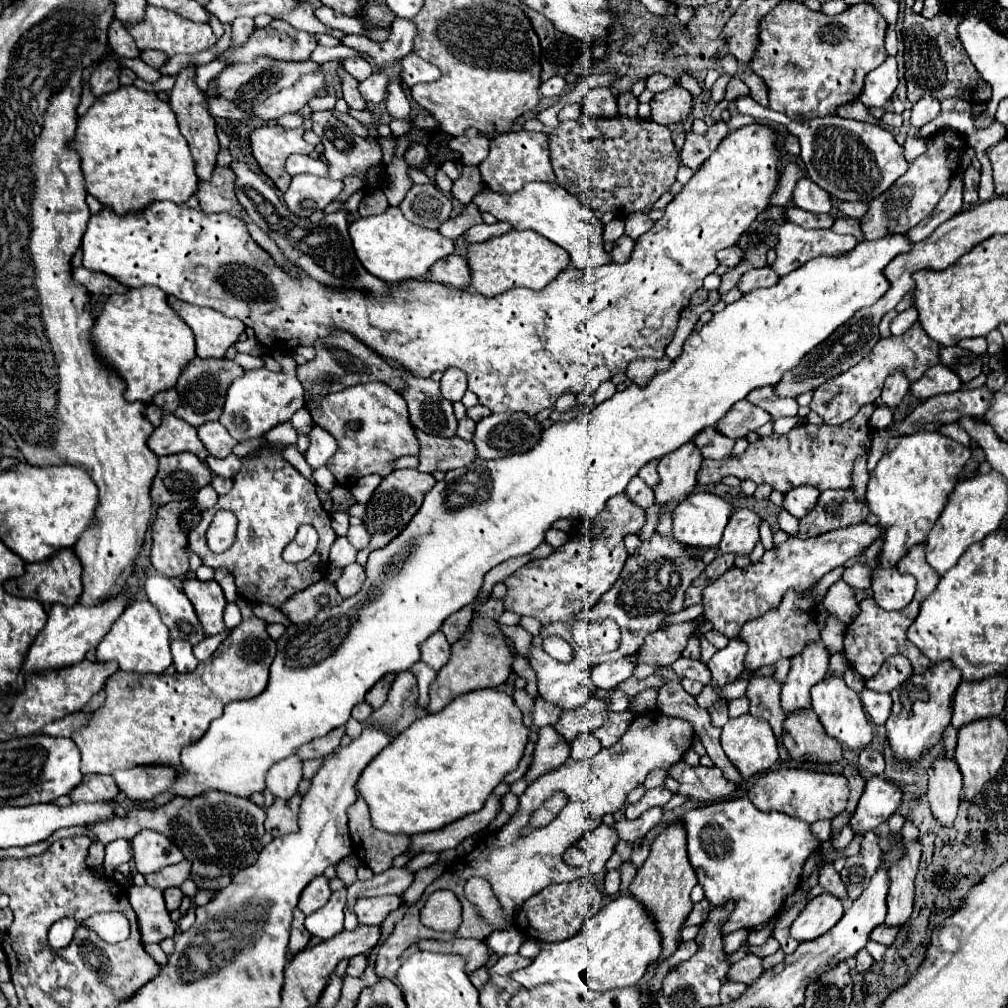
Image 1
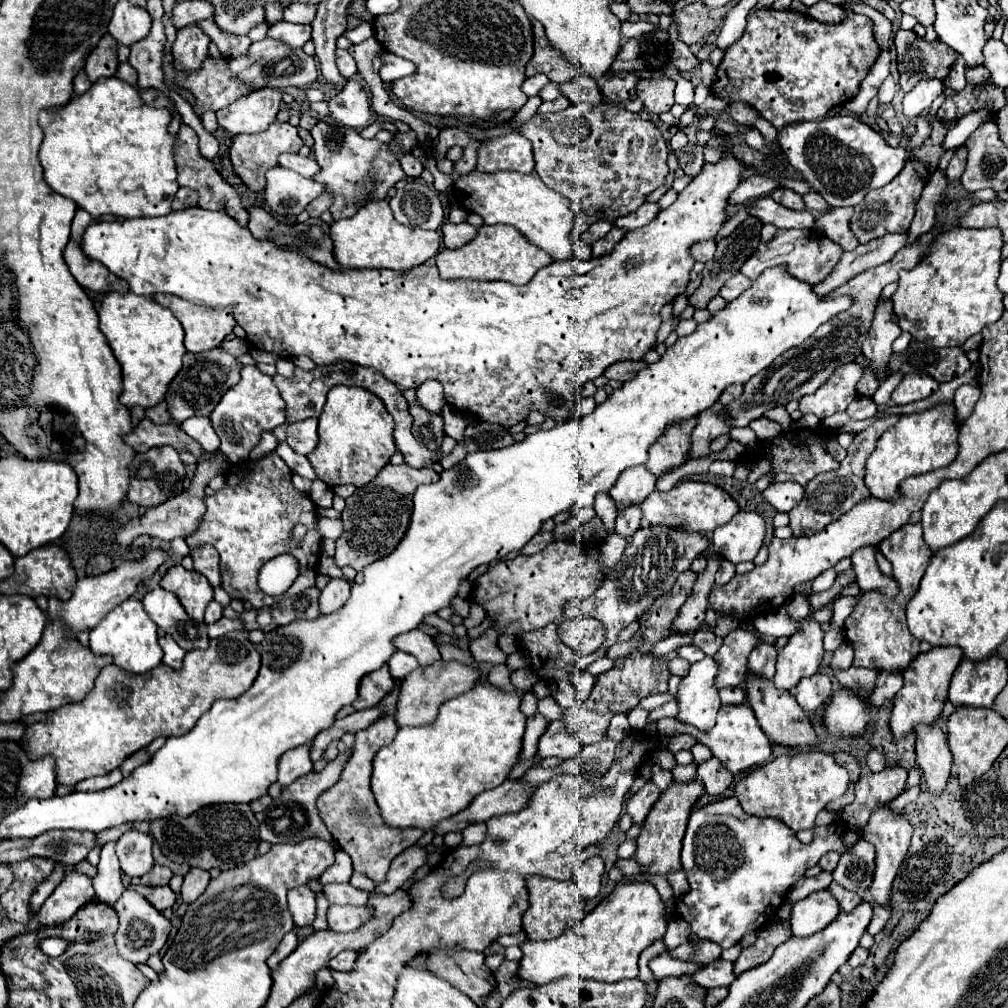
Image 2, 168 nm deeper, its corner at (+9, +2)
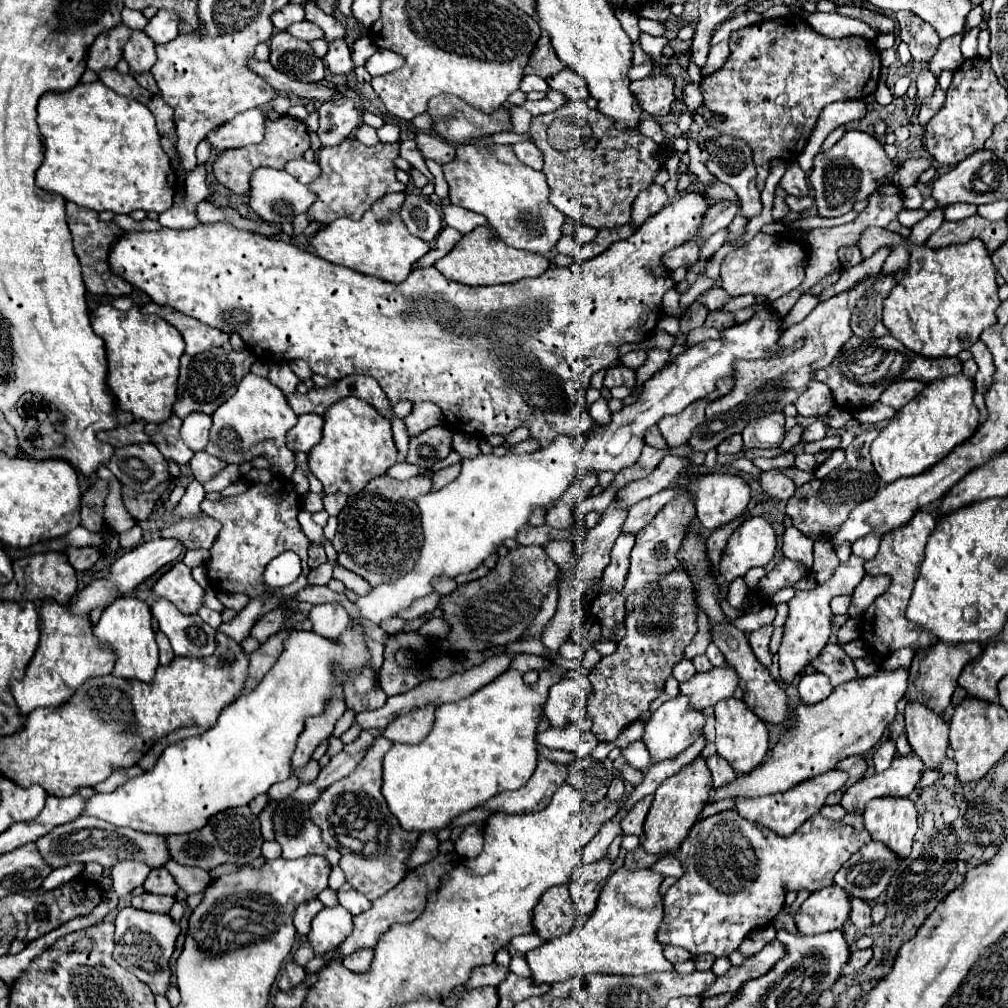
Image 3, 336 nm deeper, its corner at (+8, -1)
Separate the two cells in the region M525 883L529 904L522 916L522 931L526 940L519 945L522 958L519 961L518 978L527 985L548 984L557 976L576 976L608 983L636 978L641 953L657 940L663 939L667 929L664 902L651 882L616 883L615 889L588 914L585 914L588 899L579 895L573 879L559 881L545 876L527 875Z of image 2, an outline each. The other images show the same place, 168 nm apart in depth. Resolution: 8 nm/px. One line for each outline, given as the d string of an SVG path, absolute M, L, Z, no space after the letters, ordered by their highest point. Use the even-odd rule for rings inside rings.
M527 875L525 883L529 895L529 904L522 916L522 931L524 931L526 939L534 941L552 940L552 938L561 936L567 929L573 928L577 922L585 917L585 904L587 904L588 899L579 895L573 879L559 881L545 876Z
M651 882L616 883L614 888L594 910L561 936L552 940L526 939L520 942L522 958L518 978L527 985L548 984L557 976L576 976L608 983L636 978L641 953L663 939L667 929L664 902Z

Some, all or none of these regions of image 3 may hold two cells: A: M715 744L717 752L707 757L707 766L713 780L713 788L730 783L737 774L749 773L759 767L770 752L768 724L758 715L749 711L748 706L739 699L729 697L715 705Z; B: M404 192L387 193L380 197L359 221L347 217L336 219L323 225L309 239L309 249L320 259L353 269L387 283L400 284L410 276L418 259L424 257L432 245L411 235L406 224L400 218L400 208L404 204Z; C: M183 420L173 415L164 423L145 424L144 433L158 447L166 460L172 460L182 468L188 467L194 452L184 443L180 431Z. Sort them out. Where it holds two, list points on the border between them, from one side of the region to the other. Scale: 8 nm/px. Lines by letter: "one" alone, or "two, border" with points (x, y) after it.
A: two, border (716, 752), (728, 763), (737, 773)
B: one
C: one

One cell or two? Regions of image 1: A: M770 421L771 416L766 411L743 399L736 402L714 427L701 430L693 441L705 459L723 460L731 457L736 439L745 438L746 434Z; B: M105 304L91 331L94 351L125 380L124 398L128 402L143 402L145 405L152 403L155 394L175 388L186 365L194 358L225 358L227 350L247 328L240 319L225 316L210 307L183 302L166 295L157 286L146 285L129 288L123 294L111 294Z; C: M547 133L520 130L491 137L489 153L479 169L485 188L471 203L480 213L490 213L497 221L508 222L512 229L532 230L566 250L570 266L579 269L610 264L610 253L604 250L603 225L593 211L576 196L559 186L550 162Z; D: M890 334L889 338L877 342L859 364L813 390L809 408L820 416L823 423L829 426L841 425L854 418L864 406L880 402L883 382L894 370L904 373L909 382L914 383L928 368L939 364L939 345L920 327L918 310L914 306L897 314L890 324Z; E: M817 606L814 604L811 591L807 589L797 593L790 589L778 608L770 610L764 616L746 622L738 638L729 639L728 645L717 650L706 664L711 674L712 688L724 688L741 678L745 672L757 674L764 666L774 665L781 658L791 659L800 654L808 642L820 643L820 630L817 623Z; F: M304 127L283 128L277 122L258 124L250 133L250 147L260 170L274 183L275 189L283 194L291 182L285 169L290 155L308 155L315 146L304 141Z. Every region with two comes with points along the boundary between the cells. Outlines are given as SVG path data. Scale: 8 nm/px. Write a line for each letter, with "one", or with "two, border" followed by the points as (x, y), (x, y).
A: two, border (712, 428), (723, 435), (734, 441)
B: two, border (167, 295), (167, 304), (189, 327), (194, 336), (196, 357)
C: two, border (554, 181), (527, 181), (519, 189), (510, 193), (500, 193), (485, 187)
D: two, border (917, 321), (899, 335), (891, 335)
E: two, border (739, 636), (745, 647), (743, 666), (746, 671)
F: one

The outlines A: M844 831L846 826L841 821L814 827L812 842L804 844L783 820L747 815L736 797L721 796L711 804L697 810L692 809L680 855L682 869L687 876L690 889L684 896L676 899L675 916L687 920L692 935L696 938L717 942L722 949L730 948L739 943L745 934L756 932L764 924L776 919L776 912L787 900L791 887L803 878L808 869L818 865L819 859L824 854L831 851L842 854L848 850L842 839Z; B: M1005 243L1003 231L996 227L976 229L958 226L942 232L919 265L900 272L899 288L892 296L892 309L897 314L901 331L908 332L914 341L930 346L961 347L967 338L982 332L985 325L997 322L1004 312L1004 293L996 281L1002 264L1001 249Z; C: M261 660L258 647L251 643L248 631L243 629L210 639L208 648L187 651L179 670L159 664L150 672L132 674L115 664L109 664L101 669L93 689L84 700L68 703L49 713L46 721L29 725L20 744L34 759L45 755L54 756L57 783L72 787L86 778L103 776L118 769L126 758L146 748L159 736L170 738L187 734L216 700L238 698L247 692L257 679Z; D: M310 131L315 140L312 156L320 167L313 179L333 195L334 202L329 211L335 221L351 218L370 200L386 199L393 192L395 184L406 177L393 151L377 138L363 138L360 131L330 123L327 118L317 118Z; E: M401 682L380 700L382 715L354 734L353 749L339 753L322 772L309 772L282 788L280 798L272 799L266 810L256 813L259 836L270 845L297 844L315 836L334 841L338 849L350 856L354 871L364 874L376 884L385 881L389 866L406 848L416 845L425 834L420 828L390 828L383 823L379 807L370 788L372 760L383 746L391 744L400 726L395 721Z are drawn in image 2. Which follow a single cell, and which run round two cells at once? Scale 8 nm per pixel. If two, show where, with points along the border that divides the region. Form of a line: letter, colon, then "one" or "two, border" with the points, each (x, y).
A: one
B: one
C: one
D: one
E: two, border (352, 749), (340, 771), (338, 779), (315, 802), (318, 815), (334, 840)

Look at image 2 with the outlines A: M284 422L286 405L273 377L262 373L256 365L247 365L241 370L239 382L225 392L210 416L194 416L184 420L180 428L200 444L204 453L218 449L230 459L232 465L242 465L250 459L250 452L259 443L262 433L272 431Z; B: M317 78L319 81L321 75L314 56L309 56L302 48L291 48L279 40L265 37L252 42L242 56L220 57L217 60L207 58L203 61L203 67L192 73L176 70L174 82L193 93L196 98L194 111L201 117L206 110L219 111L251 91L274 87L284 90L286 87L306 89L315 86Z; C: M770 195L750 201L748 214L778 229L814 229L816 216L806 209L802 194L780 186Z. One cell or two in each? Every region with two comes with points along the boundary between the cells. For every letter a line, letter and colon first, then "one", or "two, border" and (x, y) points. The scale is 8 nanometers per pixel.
A: two, border (208, 416), (210, 424), (219, 439), (218, 449)
B: two, border (228, 57), (227, 67), (229, 72), (251, 90)
C: two, border (769, 197), (790, 209), (805, 209)

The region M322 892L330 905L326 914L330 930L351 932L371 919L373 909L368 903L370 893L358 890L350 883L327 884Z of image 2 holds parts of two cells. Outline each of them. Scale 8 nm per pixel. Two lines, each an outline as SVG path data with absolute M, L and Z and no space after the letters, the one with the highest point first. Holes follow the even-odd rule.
M333 883L322 890L329 905L363 905L368 903L370 893L354 888L350 883Z
M369 903L363 905L333 905L327 910L329 929L337 932L351 932L363 926L373 915Z

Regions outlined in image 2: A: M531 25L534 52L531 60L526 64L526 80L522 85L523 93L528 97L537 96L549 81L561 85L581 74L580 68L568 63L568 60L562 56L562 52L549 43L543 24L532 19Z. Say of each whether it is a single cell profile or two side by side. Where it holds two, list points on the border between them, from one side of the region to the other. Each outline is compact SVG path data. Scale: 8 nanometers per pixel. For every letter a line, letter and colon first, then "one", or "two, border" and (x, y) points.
A: two, border (526, 77), (541, 72), (550, 80)

